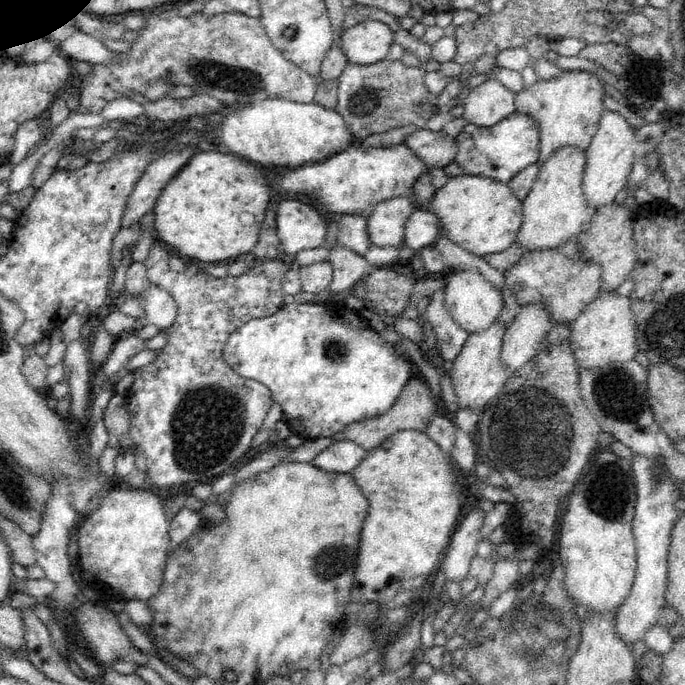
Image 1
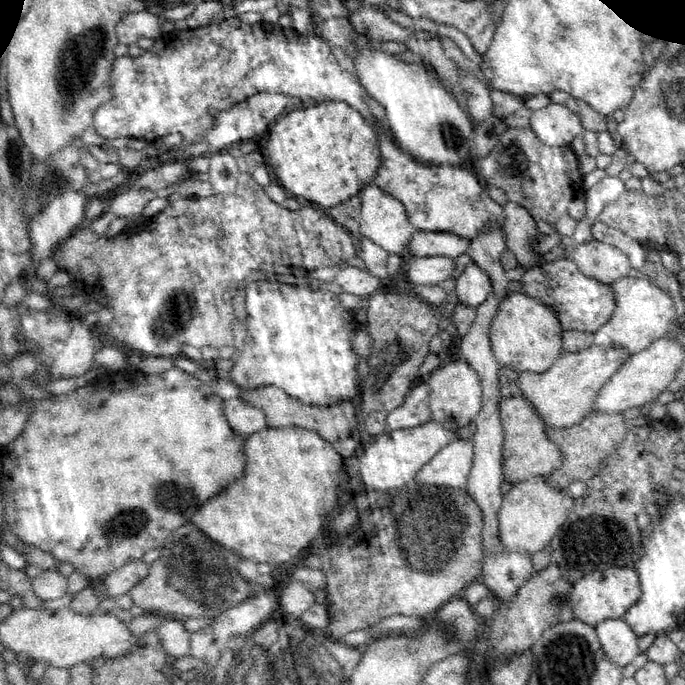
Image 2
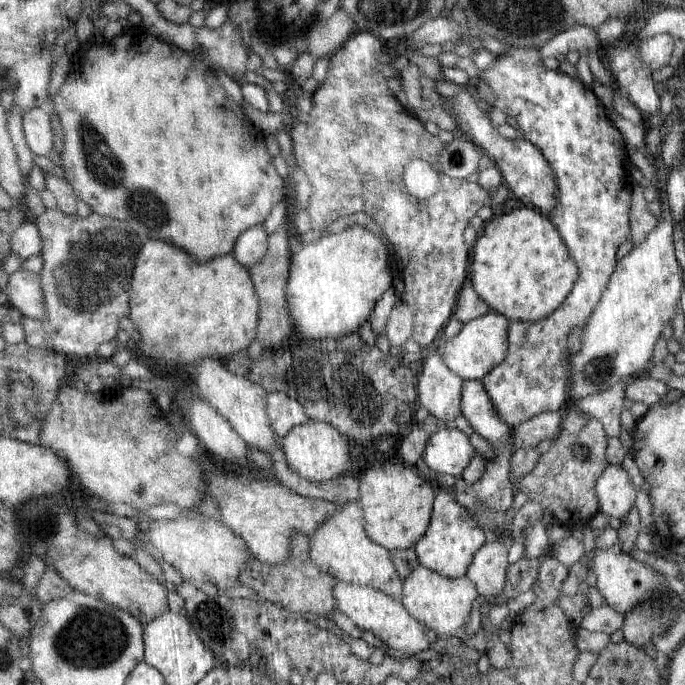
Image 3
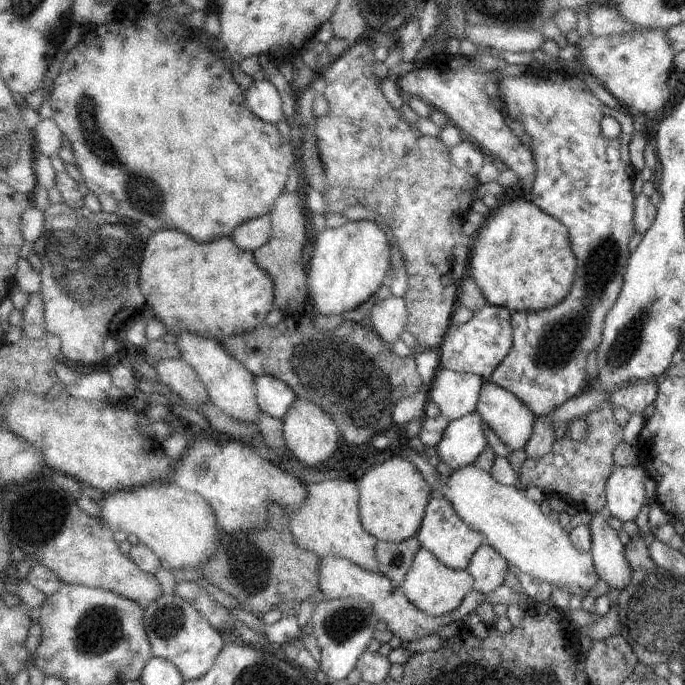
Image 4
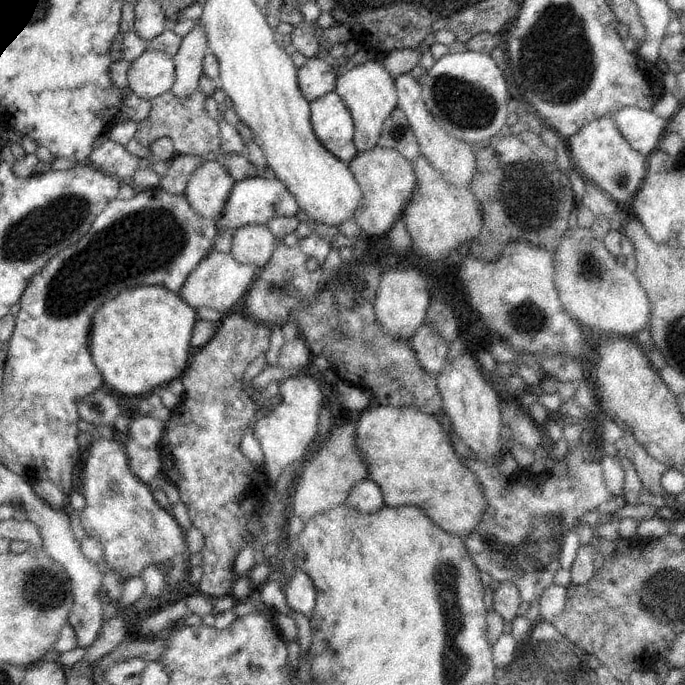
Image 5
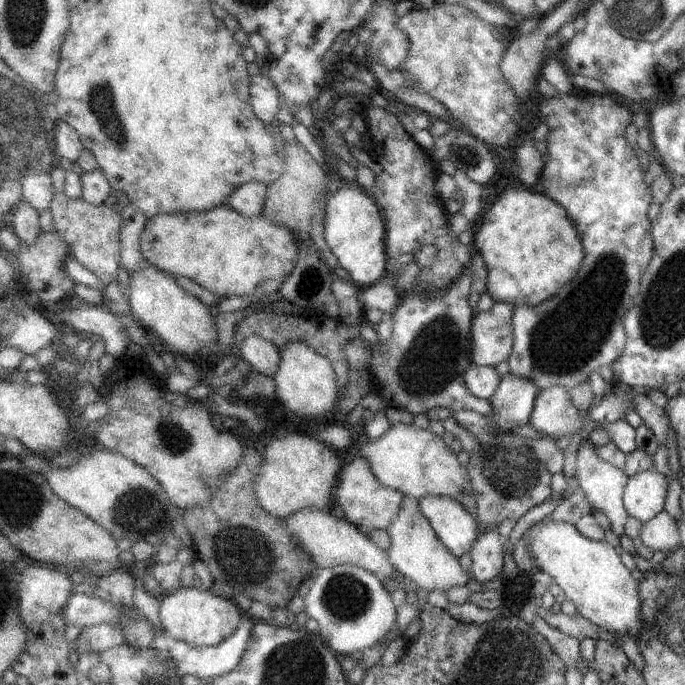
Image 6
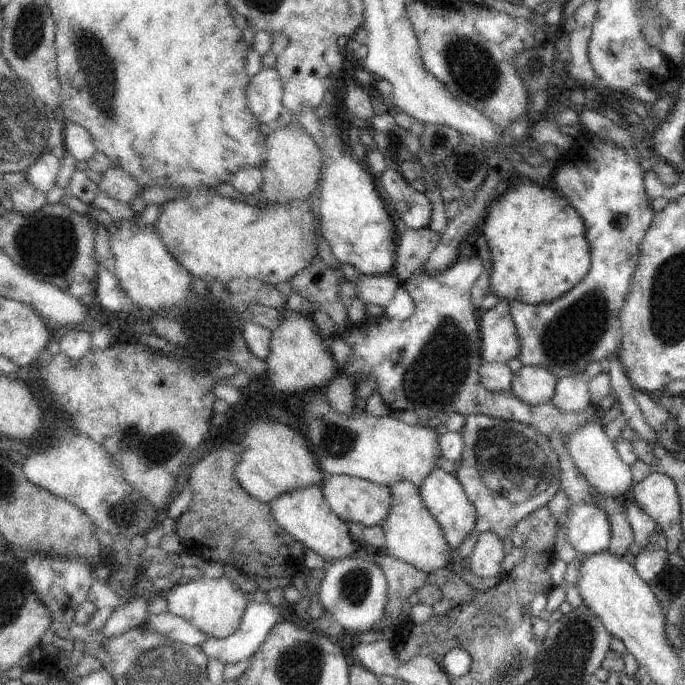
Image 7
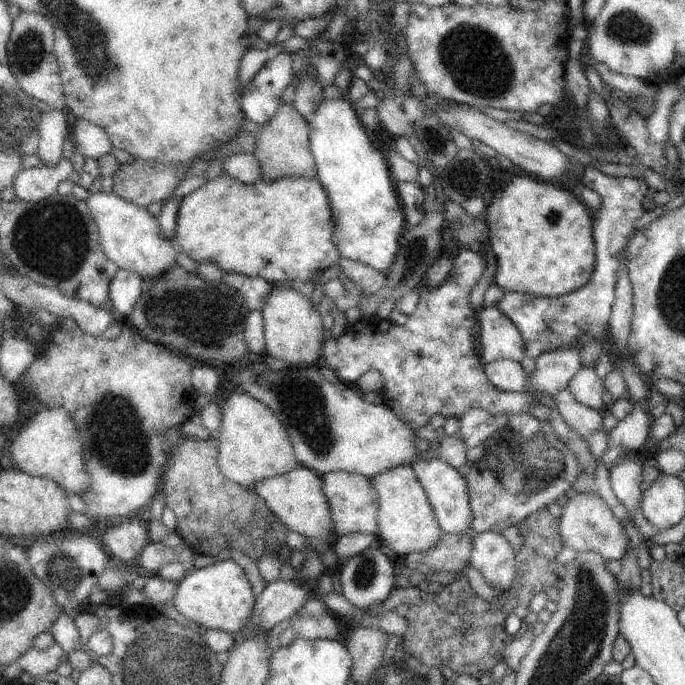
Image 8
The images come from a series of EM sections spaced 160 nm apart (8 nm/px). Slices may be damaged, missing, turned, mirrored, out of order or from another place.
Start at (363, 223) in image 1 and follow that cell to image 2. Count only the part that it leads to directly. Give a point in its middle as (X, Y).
(424, 243)

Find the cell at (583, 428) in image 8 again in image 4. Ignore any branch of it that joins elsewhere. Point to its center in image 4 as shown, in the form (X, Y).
(607, 551)

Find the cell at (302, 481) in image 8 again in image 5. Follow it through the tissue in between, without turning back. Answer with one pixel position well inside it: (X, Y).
(452, 157)

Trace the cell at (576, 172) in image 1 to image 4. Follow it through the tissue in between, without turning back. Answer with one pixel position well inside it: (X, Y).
(329, 524)

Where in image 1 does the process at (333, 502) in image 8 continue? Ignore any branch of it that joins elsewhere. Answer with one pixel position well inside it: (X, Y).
(483, 215)

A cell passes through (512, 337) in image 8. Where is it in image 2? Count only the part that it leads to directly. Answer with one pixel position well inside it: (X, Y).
(383, 218)

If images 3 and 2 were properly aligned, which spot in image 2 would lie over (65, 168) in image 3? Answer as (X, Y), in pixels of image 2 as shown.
(99, 562)

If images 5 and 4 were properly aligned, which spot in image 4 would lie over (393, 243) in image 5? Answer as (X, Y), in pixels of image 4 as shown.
(343, 454)

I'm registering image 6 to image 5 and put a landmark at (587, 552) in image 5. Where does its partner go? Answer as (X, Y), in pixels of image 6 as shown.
(29, 269)

